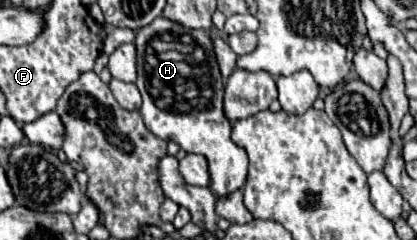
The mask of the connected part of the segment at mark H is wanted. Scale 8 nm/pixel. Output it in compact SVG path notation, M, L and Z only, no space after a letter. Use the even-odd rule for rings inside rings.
M158 16L152 24L148 24L148 26L144 26L144 28L138 30L138 34L136 34L136 50L138 50L138 80L136 80L136 86L138 86L138 90L140 90L140 94L142 94L142 100L144 100L144 104L142 104L142 108L140 108L140 114L142 114L142 118L144 118L146 128L148 128L152 134L156 134L158 138L176 142L176 144L178 144L182 150L186 150L186 152L206 156L208 168L210 168L210 190L212 190L218 198L226 198L226 196L230 196L232 192L242 190L244 184L246 184L246 178L248 178L248 156L246 156L246 150L244 150L244 148L240 148L238 144L234 144L234 142L230 140L230 122L228 122L228 118L222 114L224 86L222 86L220 70L218 70L218 64L216 64L216 58L214 58L214 50L212 50L212 44L210 44L210 34L208 34L206 30L186 30L186 28L180 26L180 24L170 22L170 20L164 18L164 16Z

